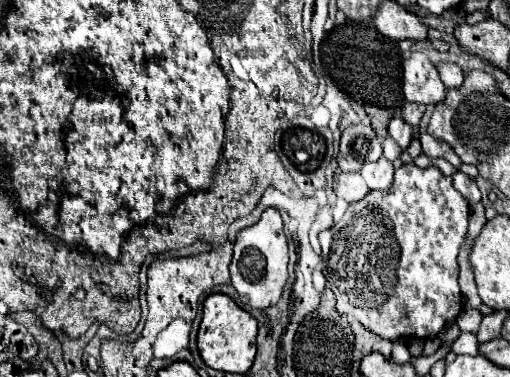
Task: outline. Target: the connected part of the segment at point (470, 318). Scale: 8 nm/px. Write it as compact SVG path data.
M464 306L462 312L460 312L458 318L456 318L456 324L460 326L462 332L478 332L480 320L482 320L480 310L474 310L474 308L470 308L470 306Z

